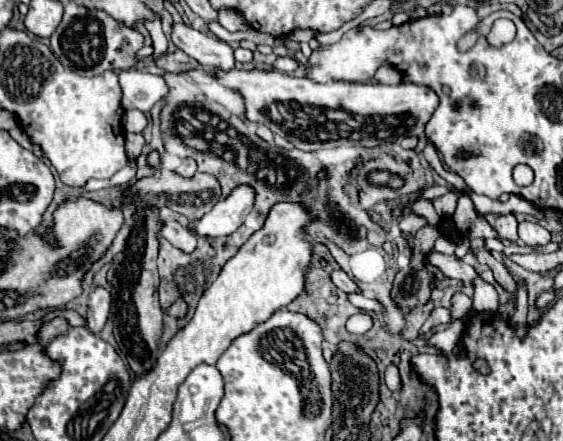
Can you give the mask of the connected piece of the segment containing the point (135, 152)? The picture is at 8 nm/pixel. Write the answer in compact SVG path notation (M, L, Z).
M126 134L126 154L130 160L136 160L142 154L144 148L144 136L142 134Z

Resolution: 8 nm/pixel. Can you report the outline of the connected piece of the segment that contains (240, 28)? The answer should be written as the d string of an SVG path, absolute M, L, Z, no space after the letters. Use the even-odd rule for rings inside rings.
M220 10L216 22L230 32L246 32L250 28L248 22L244 22L244 18L236 10Z

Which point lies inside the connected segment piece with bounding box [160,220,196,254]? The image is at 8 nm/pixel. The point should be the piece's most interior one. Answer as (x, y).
(172, 231)

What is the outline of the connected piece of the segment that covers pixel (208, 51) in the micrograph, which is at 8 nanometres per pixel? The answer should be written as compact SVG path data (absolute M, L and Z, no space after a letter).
M175 23L171 39L176 48L184 50L190 58L194 58L202 66L214 66L222 70L234 68L234 50L208 34L202 34L185 24Z

